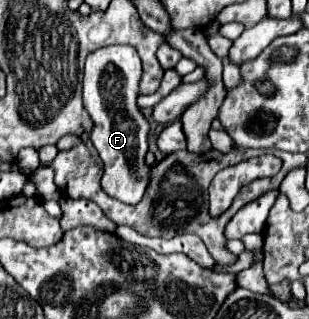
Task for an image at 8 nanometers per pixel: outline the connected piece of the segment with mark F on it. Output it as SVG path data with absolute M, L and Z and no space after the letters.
M109 45L93 51L85 61L83 71L83 107L93 121L91 141L103 161L105 173L103 189L129 205L141 201L149 183L149 169L145 165L149 121L137 105L141 81L141 59L129 45Z

